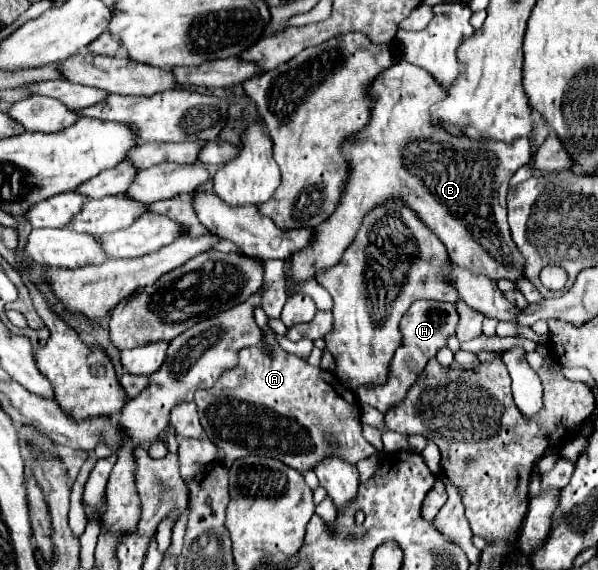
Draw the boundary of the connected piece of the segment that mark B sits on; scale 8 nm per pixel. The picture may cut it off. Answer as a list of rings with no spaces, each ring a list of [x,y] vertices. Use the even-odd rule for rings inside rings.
[[[396,61],[388,67],[388,71],[382,71],[372,87],[372,117],[370,123],[362,131],[356,133],[354,139],[346,141],[342,151],[348,159],[348,183],[344,187],[344,195],[336,207],[336,211],[330,215],[328,221],[320,223],[316,227],[316,243],[308,247],[308,251],[300,251],[300,255],[292,255],[292,281],[286,281],[286,289],[294,283],[312,279],[316,269],[332,267],[340,261],[346,247],[356,237],[362,217],[376,207],[378,203],[384,203],[384,199],[400,197],[404,199],[418,215],[420,219],[438,235],[438,239],[446,245],[450,259],[476,273],[484,273],[490,279],[522,279],[524,277],[524,257],[520,255],[518,247],[512,243],[508,221],[506,221],[506,193],[508,193],[508,181],[510,177],[532,159],[530,141],[528,139],[516,139],[512,145],[498,143],[498,141],[482,141],[476,143],[466,137],[452,137],[444,129],[432,125],[430,121],[430,105],[444,99],[446,89],[440,87],[430,73],[424,69],[408,63],[408,61]]]

